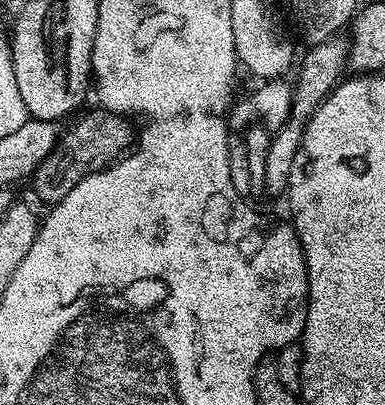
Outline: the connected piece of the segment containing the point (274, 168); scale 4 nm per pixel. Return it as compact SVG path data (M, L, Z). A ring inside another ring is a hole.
M342 36L325 40L324 43L311 45L300 64L296 82L291 91L289 118L277 129L270 139L267 161L265 162L265 184L269 195L282 195L289 189L292 162L298 153L304 130L314 116L315 110L322 101L337 87L343 68L347 67L349 43Z

